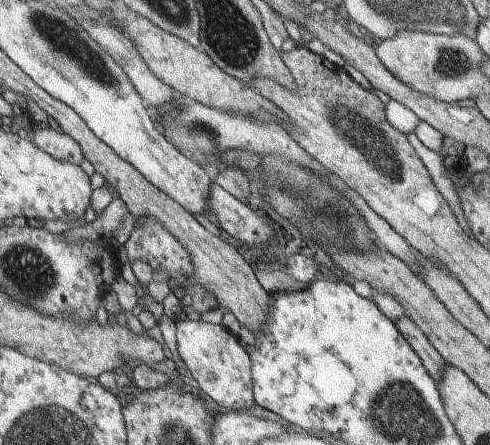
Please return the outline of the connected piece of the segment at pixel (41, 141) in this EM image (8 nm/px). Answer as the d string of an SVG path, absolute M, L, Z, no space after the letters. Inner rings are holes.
M35 124L30 129L34 132L33 142L43 151L46 151L46 154L51 154L55 159L74 163L80 167L85 157L84 151L78 142L70 138L70 135L58 132L58 128L53 126L44 131Z

